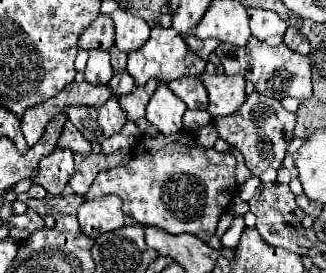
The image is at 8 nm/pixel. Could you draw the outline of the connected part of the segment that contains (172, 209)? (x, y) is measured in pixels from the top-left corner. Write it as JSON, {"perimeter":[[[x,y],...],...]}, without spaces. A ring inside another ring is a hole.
{"perimeter":[[[157,134],[139,140],[133,160],[127,166],[103,170],[97,174],[85,198],[101,198],[115,194],[123,200],[125,216],[143,226],[155,226],[169,234],[193,234],[207,242],[217,228],[221,214],[237,194],[235,158],[217,150],[203,150],[193,144],[193,138]]]}

